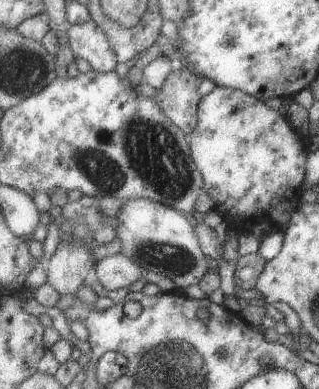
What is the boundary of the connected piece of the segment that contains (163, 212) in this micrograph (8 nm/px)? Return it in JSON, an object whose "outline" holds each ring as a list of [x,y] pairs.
{"outline":[[[131,198],[121,201],[114,217],[118,223],[114,232],[120,243],[119,253],[133,260],[146,272],[168,277],[176,291],[182,291],[189,285],[198,285],[207,270],[207,261],[199,247],[194,227],[187,222],[184,214],[150,199]]]}

